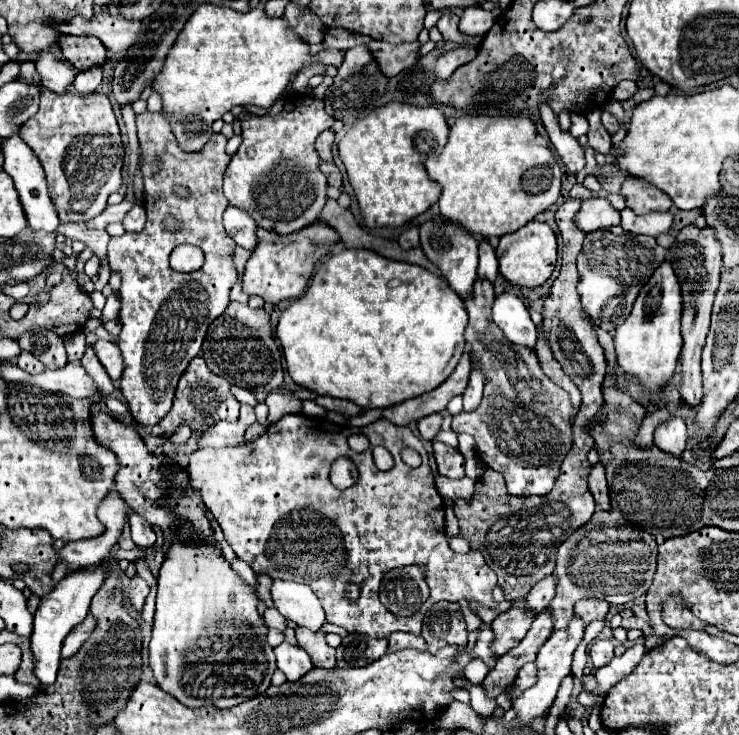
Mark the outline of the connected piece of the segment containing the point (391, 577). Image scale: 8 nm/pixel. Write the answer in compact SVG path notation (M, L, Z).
M420 566L394 568L384 574L380 584L380 600L392 614L416 614L426 598L428 586L424 582L424 570Z

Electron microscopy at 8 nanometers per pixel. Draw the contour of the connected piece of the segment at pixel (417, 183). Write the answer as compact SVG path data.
M390 102L386 106L380 106L380 108L372 110L368 116L360 118L346 132L346 136L338 142L338 154L340 154L340 160L346 166L348 180L354 188L364 224L368 228L376 228L376 226L398 228L398 226L410 222L412 218L420 216L432 204L438 202L440 186L426 176L424 162L426 162L428 156L440 154L446 140L448 140L448 126L446 126L444 114L438 108L434 108L434 106L418 108L418 106L402 104L402 102Z

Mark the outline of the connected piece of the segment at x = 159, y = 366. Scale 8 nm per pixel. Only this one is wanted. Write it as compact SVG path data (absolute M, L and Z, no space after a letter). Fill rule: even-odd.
M142 112L136 116L138 126L138 140L142 150L142 180L144 180L144 208L146 208L146 226L138 233L125 232L120 238L112 238L108 246L110 256L110 270L118 272L122 278L122 286L118 290L120 294L120 324L122 332L118 336L118 346L124 356L124 372L118 382L124 398L128 400L130 412L136 418L136 422L150 426L156 424L172 406L172 396L178 384L178 378L190 364L190 360L200 352L204 336L208 326L228 308L230 300L230 288L238 282L238 270L234 266L234 248L236 242L228 236L222 224L222 214L228 206L226 196L222 194L222 176L224 170L230 164L230 154L226 152L228 138L222 132L214 132L206 146L200 152L184 152L170 128L170 120L164 112ZM174 186L186 186L190 190L190 198L178 198L174 196ZM166 214L176 216L182 222L182 228L178 232L166 232L162 228L162 218ZM178 244L194 244L200 246L206 254L204 266L190 274L178 274L170 268L168 258L170 252Z

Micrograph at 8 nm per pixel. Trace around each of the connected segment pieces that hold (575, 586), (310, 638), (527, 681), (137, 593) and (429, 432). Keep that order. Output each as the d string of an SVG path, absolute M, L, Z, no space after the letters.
M596 512L584 528L578 528L560 548L556 558L556 596L550 602L554 628L566 628L576 600L596 596L608 604L624 606L644 594L656 570L658 546L652 534L632 528L618 512Z
M300 626L296 628L296 640L298 640L300 648L308 652L312 664L316 668L330 670L330 668L336 666L336 650L326 644L324 636L326 636L324 630L312 632L308 628L300 628Z
M530 662L530 664L524 664L520 670L518 670L518 676L514 680L514 688L510 690L510 700L514 700L514 696L518 696L524 688L530 688L532 684L536 682L536 664Z
M134 576L130 580L130 590L128 590L128 598L132 602L132 606L142 612L142 606L144 606L144 600L148 596L148 584L144 584L144 580L140 580L140 576Z
M440 412L424 416L422 420L418 420L418 430L420 430L424 440L434 440L438 430L440 430L440 426L442 426L442 414Z

